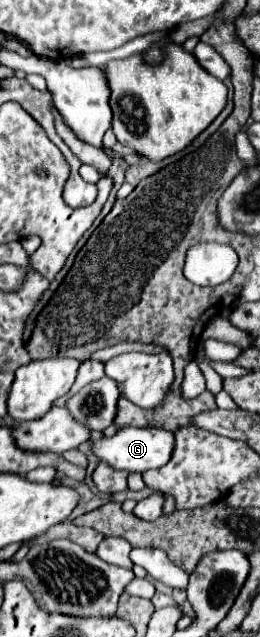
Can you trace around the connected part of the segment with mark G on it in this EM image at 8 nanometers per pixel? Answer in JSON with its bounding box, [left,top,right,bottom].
[92,427,174,471]

